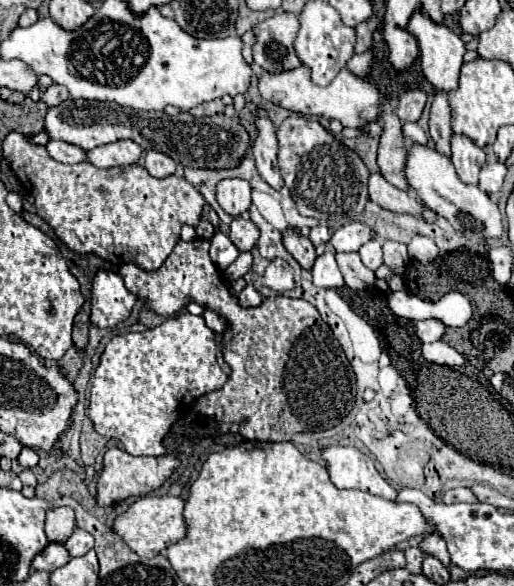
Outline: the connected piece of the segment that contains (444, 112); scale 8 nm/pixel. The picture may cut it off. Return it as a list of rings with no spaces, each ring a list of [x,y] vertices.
[[[438,91],[432,107],[430,107],[430,137],[436,145],[436,151],[450,157],[450,139],[452,139],[452,115],[450,115],[450,105],[448,97],[444,91]]]

